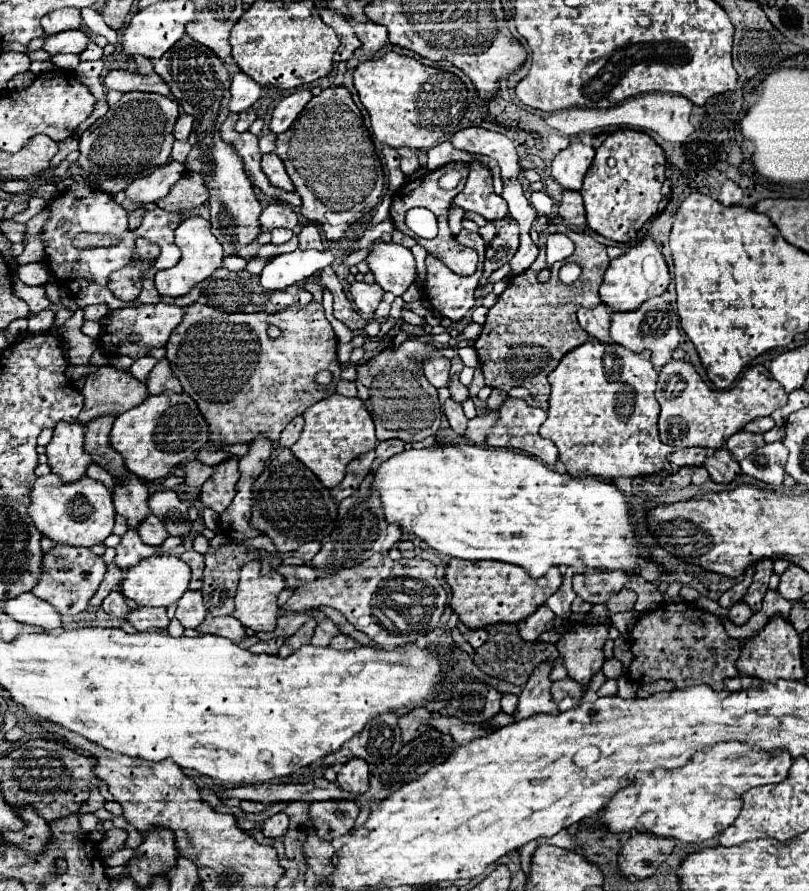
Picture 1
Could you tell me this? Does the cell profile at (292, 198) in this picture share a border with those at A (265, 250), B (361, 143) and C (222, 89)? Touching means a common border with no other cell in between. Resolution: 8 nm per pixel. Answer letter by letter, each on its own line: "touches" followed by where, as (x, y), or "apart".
A: apart
B: touches (300, 198)
C: touches (240, 159)

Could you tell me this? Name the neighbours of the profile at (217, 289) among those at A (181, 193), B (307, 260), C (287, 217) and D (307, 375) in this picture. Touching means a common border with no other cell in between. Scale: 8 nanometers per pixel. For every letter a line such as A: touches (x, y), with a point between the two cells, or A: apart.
A: apart
B: touches (261, 285)
C: apart
D: touches (229, 311)

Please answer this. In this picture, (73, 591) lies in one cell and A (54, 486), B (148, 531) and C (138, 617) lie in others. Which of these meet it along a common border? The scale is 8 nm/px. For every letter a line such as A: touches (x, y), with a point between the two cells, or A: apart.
A: touches (73, 545)
B: apart
C: apart

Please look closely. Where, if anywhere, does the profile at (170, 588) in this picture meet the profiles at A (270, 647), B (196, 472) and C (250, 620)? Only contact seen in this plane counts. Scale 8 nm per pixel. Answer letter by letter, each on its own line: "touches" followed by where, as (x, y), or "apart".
A: apart
B: apart
C: apart

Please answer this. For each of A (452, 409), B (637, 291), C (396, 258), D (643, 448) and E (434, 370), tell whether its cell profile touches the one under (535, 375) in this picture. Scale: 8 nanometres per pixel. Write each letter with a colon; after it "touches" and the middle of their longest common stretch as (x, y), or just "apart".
A: apart
B: touches (602, 281)
C: apart
D: touches (558, 364)
E: apart

